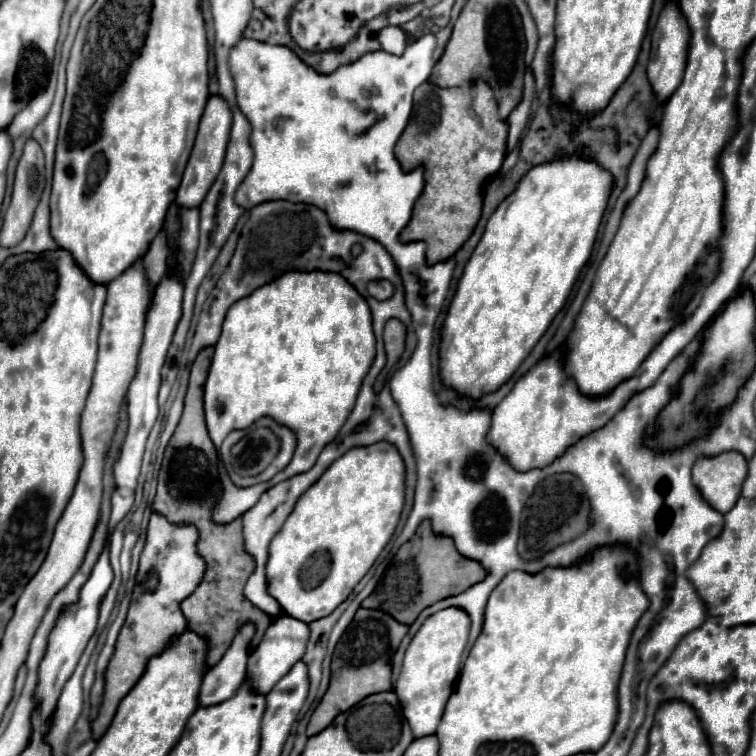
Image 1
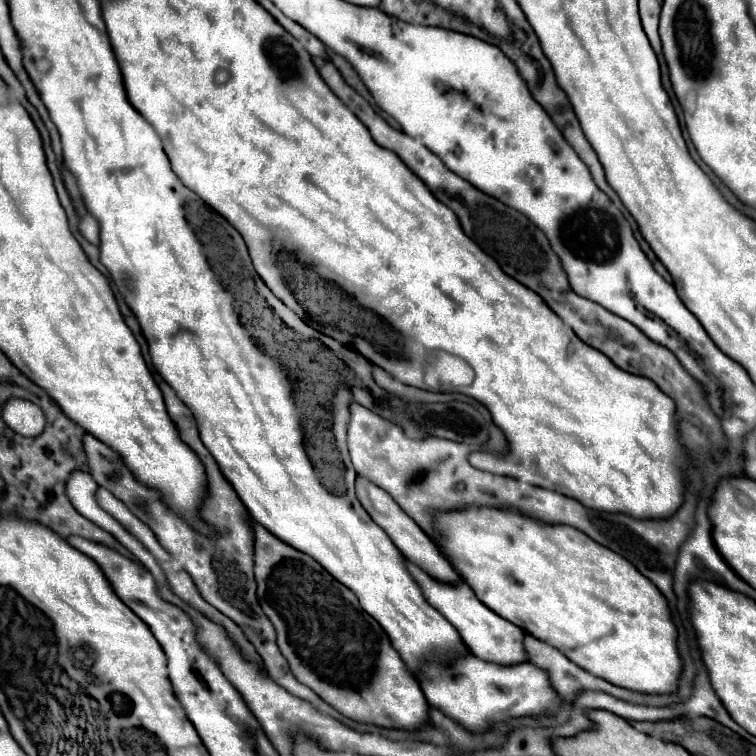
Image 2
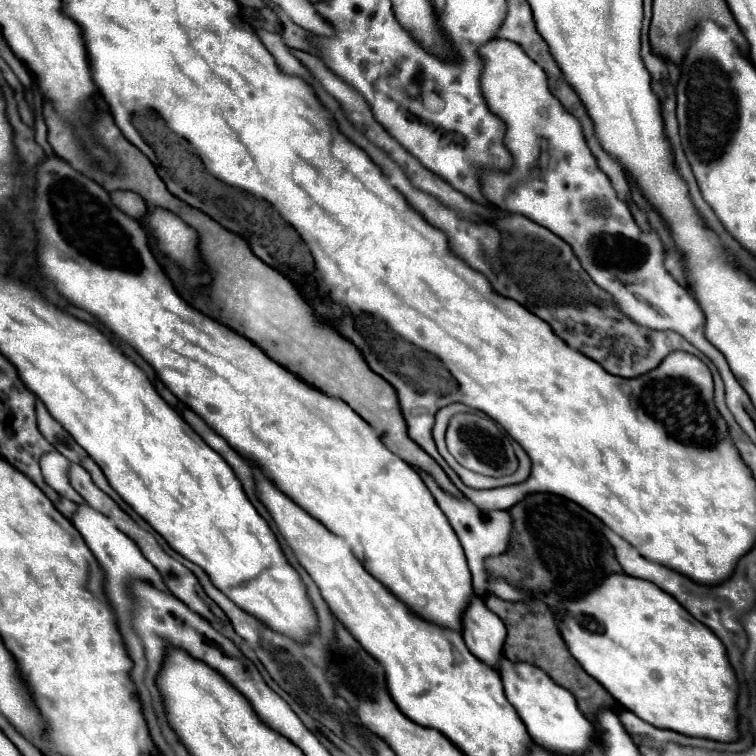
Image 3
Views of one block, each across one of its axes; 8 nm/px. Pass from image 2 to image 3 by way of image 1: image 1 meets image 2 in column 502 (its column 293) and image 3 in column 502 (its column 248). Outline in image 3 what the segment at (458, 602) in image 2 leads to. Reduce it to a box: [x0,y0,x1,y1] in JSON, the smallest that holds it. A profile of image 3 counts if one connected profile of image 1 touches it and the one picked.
[500,658,594,754]

